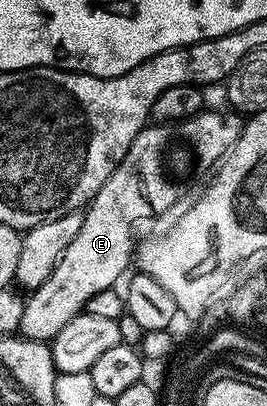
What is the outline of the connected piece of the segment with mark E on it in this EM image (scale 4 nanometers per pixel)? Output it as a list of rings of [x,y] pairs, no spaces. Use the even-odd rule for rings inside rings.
[[[204,109],[198,111],[193,117],[176,123],[152,122],[144,127],[141,133],[137,133],[133,145],[129,145],[129,153],[125,153],[125,157],[117,165],[117,169],[113,169],[109,181],[105,181],[105,185],[101,185],[99,192],[87,204],[83,211],[81,229],[77,233],[77,237],[73,237],[73,241],[69,241],[69,249],[65,249],[61,261],[57,261],[57,269],[53,269],[53,273],[49,273],[45,285],[41,285],[24,298],[25,313],[21,313],[18,334],[24,339],[50,344],[51,340],[57,337],[57,333],[61,333],[61,329],[65,329],[65,325],[69,325],[69,321],[73,321],[73,317],[84,314],[89,297],[101,293],[101,289],[115,287],[118,279],[122,280],[128,274],[127,266],[130,263],[132,266],[133,256],[137,251],[137,239],[131,236],[135,231],[135,222],[145,218],[146,215],[159,215],[174,205],[175,194],[178,193],[179,186],[191,175],[191,151],[226,153],[234,147],[240,130],[240,120],[230,119],[229,116],[222,115],[219,111]]]

